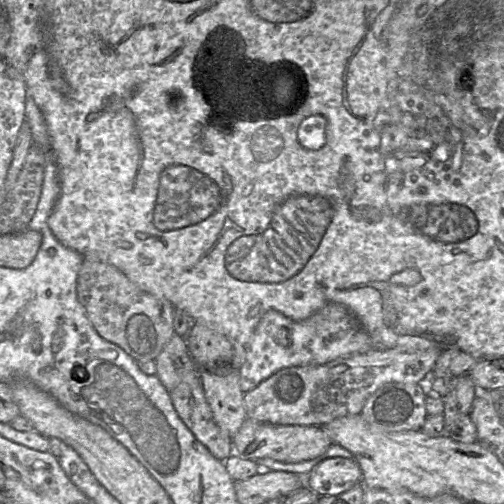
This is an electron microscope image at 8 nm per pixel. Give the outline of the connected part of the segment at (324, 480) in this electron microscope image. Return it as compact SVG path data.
M331 457L317 464L307 475L307 486L319 496L338 495L362 481L355 459Z

